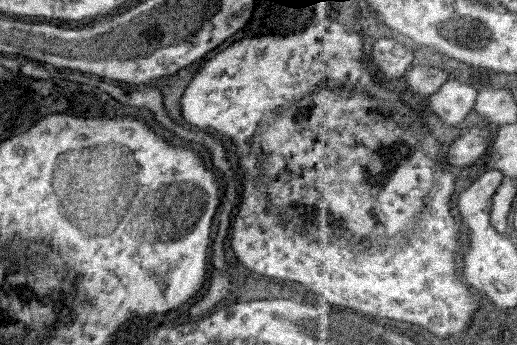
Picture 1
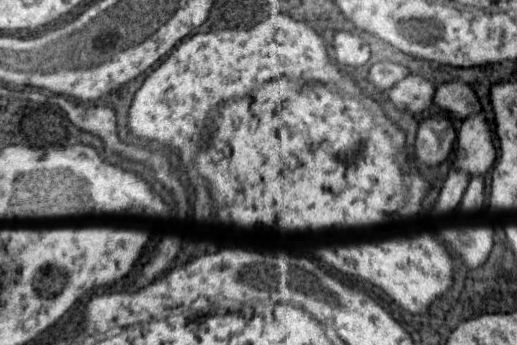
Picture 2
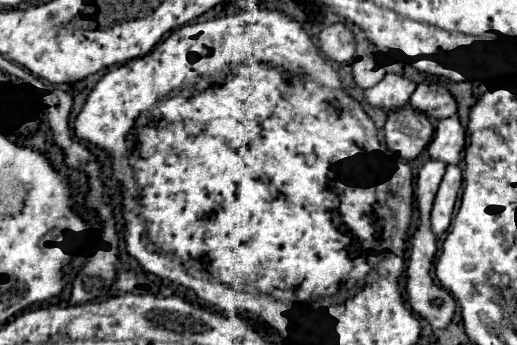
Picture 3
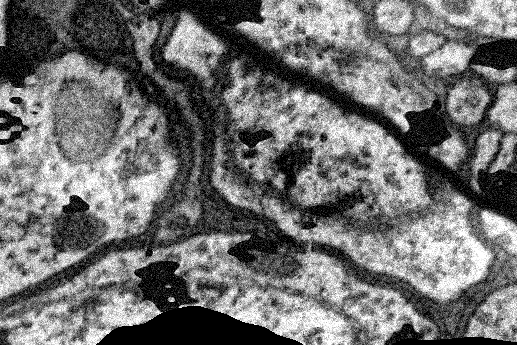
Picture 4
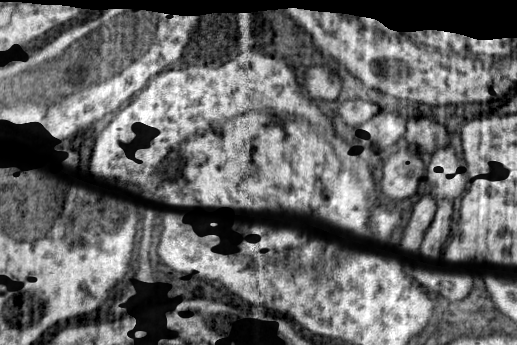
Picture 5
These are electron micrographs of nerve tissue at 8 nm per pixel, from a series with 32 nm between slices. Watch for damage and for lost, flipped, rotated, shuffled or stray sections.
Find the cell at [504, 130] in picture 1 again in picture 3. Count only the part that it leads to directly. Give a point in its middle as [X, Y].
[450, 138]

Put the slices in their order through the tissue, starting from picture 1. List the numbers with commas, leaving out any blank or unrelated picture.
1, 2, 5, 4, 3

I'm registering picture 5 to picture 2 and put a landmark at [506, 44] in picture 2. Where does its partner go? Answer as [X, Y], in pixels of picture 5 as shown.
[476, 87]

